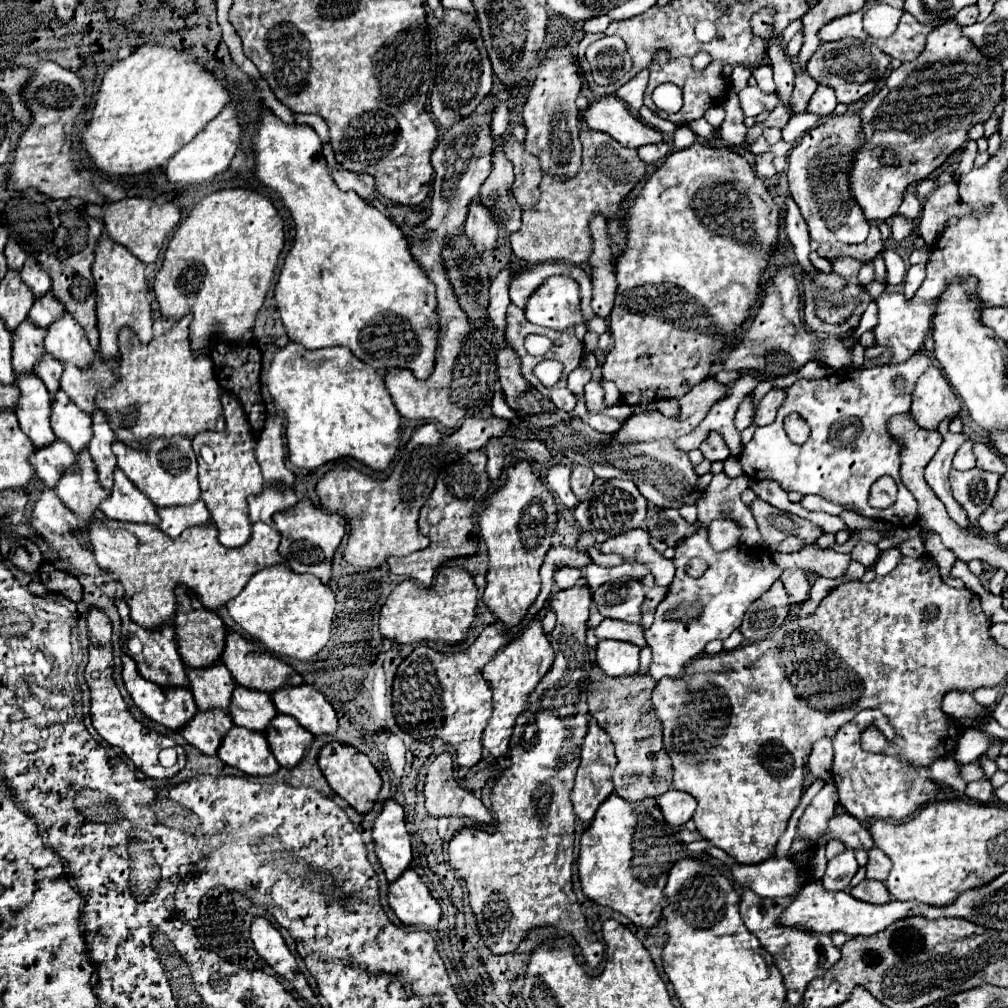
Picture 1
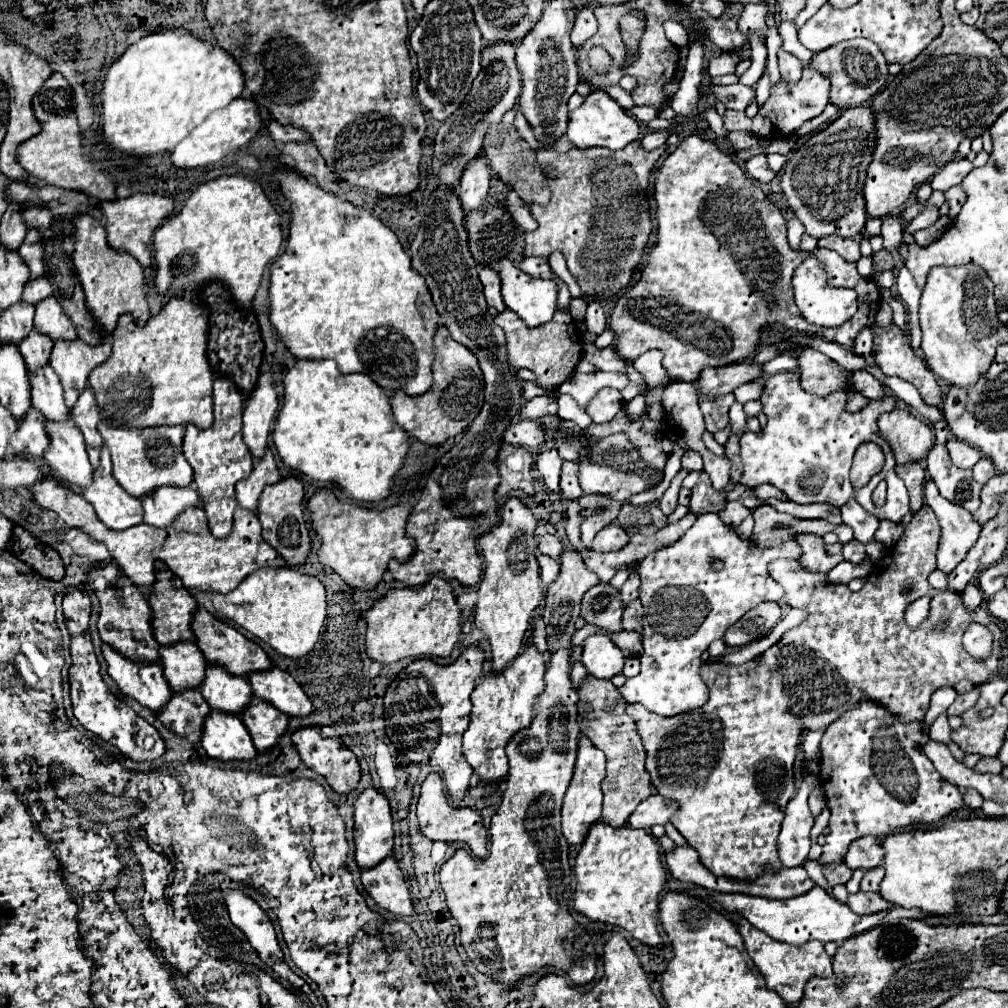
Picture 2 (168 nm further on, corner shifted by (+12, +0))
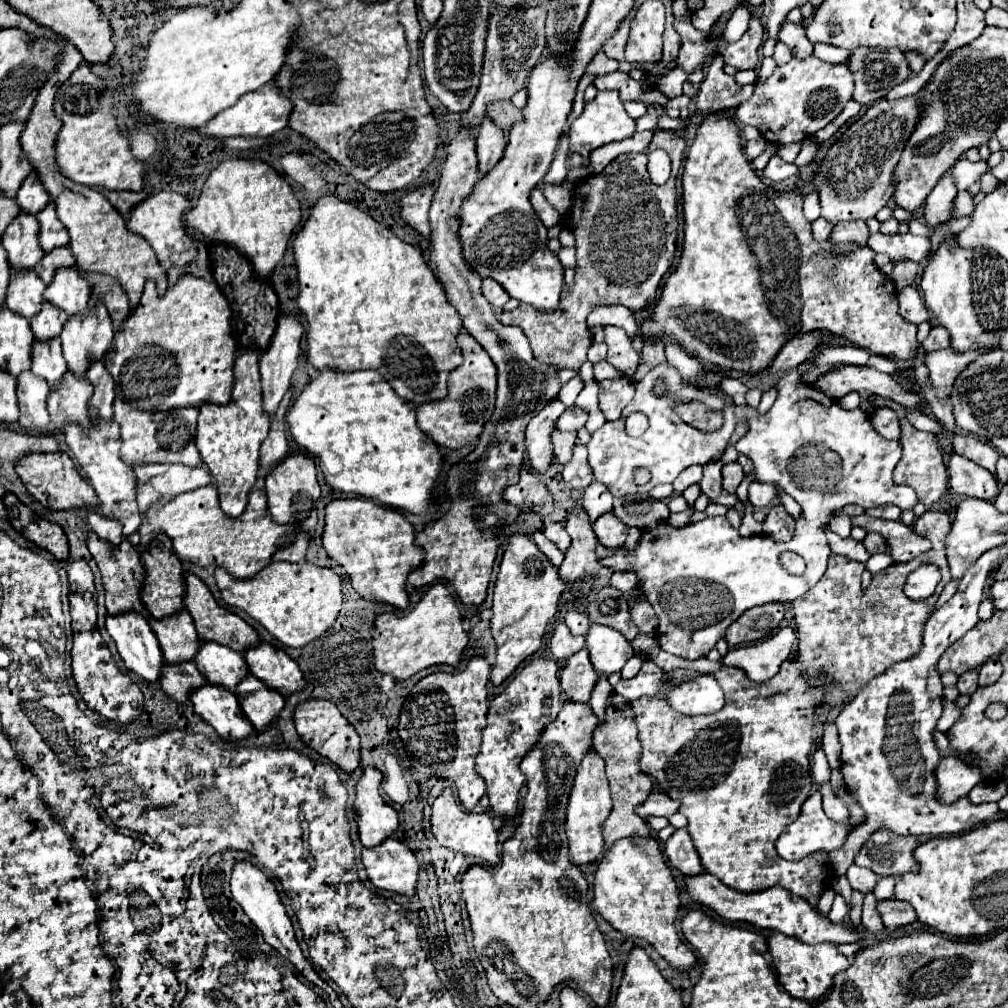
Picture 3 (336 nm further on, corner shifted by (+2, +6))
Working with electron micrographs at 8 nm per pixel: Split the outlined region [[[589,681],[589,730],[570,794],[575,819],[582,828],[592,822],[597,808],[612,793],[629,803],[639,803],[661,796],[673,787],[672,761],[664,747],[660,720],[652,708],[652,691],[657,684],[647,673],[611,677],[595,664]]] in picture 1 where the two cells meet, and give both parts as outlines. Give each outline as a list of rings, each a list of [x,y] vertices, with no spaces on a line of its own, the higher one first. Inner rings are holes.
[[[593,665],[589,677],[587,703],[590,718],[608,735],[615,747],[617,758],[613,772],[614,793],[629,803],[656,798],[673,787],[672,761],[663,743],[662,727],[652,708],[652,691],[656,683],[647,673],[628,677],[611,677]]]
[[[589,719],[589,730],[584,738],[584,745],[581,751],[580,767],[576,772],[575,784],[570,794],[575,819],[582,828],[586,828],[594,818],[602,802],[614,793],[613,772],[616,769],[617,758],[615,747],[607,734],[596,722],[596,719]]]

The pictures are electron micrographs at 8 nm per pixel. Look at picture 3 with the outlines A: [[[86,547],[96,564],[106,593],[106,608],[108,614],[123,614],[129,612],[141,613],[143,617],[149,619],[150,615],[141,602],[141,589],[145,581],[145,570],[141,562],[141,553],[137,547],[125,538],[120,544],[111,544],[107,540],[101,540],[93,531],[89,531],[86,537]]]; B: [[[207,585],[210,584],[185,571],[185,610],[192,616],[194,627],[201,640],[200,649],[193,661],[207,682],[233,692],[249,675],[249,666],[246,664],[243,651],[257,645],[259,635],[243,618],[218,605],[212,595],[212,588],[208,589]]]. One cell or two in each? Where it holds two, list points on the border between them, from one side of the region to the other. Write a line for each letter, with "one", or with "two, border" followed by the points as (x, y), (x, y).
A: one
B: two, border (201, 641), (211, 640), (242, 653)

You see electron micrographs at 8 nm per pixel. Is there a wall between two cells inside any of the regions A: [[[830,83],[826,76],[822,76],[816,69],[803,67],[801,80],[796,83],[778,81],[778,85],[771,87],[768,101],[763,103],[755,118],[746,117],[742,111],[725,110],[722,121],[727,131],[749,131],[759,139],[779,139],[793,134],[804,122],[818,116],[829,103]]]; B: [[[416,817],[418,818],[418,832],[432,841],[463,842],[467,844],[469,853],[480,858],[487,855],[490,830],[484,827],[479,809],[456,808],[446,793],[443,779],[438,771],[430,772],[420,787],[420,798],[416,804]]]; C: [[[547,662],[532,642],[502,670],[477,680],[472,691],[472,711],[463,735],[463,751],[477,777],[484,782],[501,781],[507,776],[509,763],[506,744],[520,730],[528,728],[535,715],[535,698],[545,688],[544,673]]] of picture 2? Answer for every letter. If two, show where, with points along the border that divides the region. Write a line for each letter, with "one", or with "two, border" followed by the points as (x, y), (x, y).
A: one
B: one
C: one

